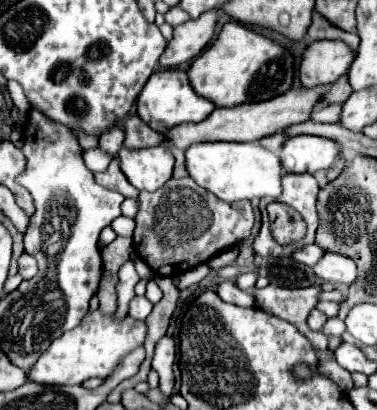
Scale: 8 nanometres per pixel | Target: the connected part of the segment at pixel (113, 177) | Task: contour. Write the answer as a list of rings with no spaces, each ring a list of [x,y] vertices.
[[[114,158],[114,160],[110,162],[110,166],[108,166],[106,172],[96,174],[96,182],[98,182],[100,186],[108,188],[108,190],[120,192],[120,194],[126,196],[126,198],[138,198],[138,194],[140,194],[140,190],[134,188],[134,186],[128,182],[128,178],[122,174],[120,164],[118,164],[118,158]]]

